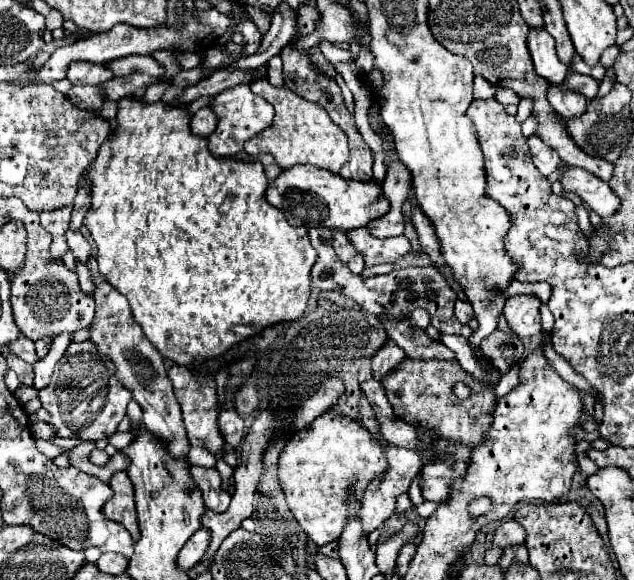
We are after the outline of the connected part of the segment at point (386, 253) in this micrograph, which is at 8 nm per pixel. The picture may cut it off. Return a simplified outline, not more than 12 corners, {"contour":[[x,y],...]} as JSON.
{"contour":[[367,228],[347,232],[367,268],[411,252],[407,236],[375,238]]}

